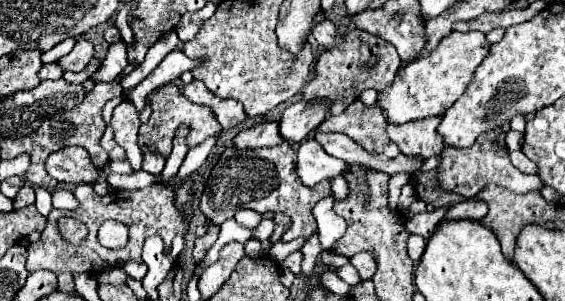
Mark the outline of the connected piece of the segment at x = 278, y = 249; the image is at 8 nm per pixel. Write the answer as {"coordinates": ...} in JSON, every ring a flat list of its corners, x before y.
{"coordinates":[[298,238,298,240,292,240,292,242,276,242,276,244,272,244,272,248,270,248,270,258,274,258,274,262,278,262,278,266,286,260,286,256,290,256,292,252,296,252,296,250,300,250,302,248,302,244,304,244,306,240,304,238]]}

